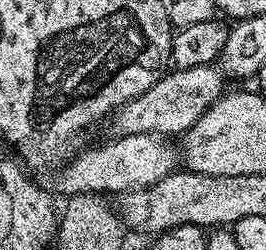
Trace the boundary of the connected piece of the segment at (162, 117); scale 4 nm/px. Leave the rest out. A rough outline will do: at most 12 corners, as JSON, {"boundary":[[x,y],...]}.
{"boundary":[[214,65],[172,69],[115,111],[115,134],[186,134],[224,93]]}

